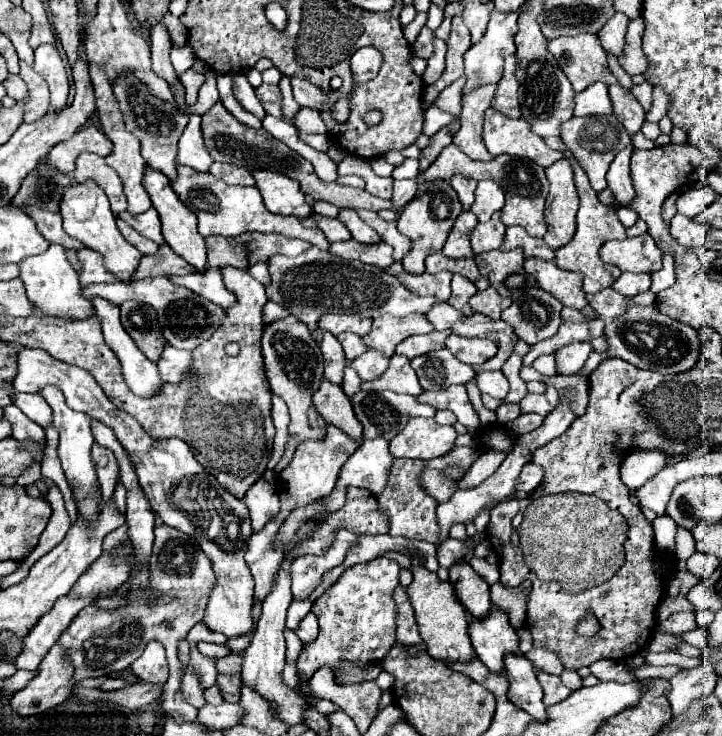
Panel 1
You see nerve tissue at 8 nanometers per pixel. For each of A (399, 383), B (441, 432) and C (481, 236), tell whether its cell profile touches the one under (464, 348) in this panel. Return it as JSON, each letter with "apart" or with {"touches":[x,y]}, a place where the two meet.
{"A":"apart","B":"apart","C":"apart"}

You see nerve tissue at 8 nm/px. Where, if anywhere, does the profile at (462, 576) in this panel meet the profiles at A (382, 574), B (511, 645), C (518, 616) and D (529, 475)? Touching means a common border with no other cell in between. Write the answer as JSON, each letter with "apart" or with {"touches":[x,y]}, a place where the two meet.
{"A":"apart","B":{"touches":[486,613]},"C":{"touches":[489,596]},"D":"apart"}

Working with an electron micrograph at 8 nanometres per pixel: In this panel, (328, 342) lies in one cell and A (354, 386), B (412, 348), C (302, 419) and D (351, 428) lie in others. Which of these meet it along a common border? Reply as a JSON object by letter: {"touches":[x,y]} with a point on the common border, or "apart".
{"A":{"touches":[343,374]},"B":"apart","C":{"touches":[323,360]},"D":{"touches":[332,382]}}

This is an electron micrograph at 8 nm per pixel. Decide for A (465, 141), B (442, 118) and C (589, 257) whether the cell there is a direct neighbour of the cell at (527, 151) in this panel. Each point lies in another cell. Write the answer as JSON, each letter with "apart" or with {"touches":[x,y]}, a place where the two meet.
{"A":{"touches":[482,135]},"B":"apart","C":{"touches":[553,148]}}

